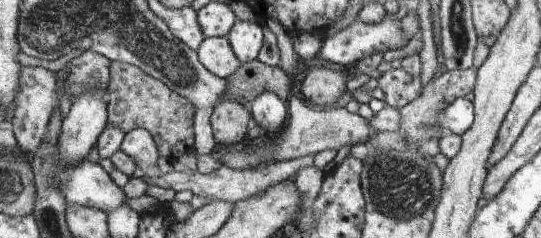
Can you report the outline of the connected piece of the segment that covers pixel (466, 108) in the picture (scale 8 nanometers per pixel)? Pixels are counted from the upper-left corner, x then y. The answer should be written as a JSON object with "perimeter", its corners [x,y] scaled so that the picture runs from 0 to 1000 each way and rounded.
{"perimeter":[[[861,412],[839,420],[824,462],[813,471],[810,521],[821,563],[835,559],[854,571],[876,513],[874,429]]]}

